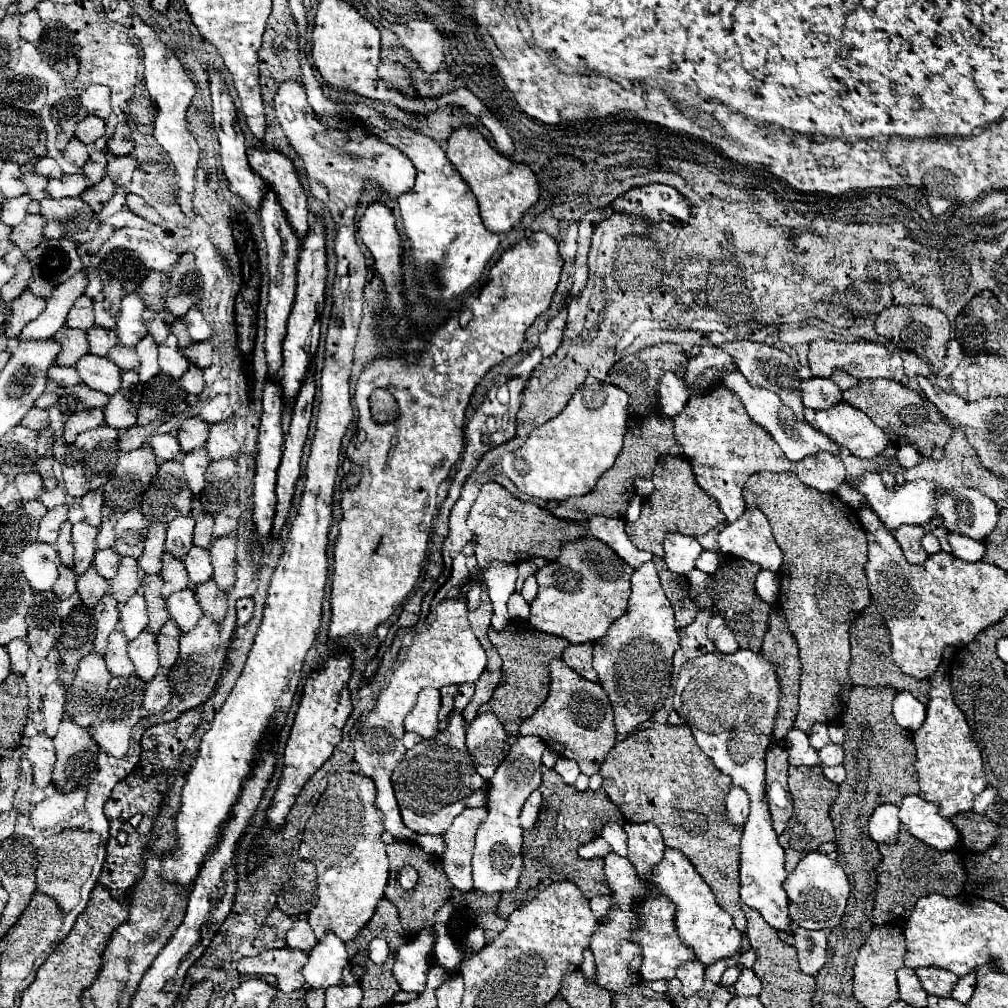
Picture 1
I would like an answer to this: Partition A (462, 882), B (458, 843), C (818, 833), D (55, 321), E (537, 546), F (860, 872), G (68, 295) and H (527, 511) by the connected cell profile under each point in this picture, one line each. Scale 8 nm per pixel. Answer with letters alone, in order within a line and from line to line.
A B
C
D G
E H
F

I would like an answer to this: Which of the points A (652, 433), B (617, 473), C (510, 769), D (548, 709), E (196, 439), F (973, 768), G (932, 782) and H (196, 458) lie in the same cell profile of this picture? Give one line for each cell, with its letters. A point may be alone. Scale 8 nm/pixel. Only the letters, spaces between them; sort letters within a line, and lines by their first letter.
A B
C
D
E
F G
H

